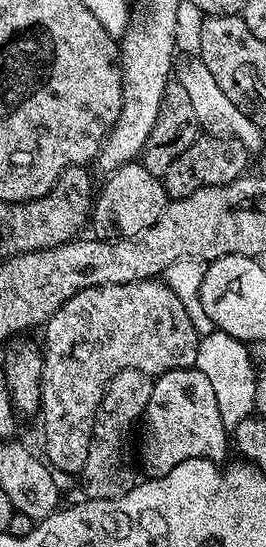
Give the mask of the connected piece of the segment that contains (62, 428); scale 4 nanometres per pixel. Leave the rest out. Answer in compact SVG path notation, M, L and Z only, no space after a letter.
M160 279L140 280L130 284L108 284L107 286L95 286L94 288L79 290L70 300L63 302L63 306L59 306L59 310L55 310L55 314L50 320L45 321L43 331L45 331L45 344L43 343L45 361L41 371L41 407L39 409L41 428L45 431L45 452L43 451L43 456L56 471L70 474L79 474L87 462L87 454L93 437L93 427L97 421L97 411L103 402L103 396L111 378L115 378L115 374L119 374L121 370L127 370L128 368L143 370L148 376L156 378L171 370L194 367L197 362L199 342L201 341L195 326L191 326L191 318L187 318L187 310L183 310L183 302L179 302L175 290L168 288Z

